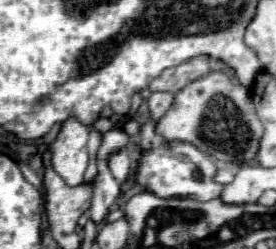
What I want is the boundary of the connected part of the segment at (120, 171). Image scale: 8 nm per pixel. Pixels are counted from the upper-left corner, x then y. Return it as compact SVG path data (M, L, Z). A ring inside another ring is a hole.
M121 151L117 155L113 155L113 159L109 159L109 169L113 171L113 177L119 181L119 183L125 183L129 179L129 173L133 169L133 163L131 163L131 157L127 151Z

